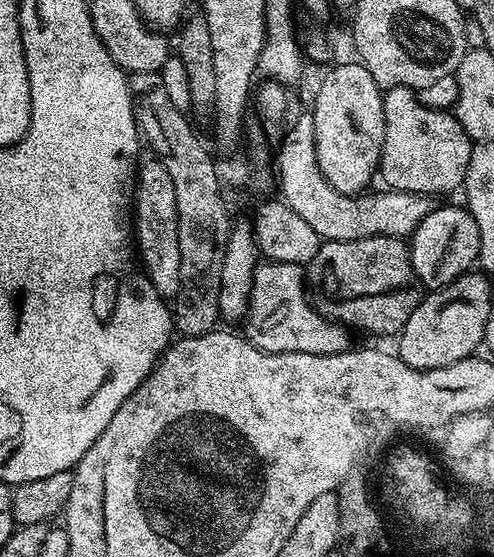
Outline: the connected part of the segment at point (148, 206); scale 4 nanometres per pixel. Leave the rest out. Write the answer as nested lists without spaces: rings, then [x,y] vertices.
[[[157,160],[144,161],[137,170],[137,185],[133,199],[133,230],[137,235],[137,254],[147,278],[165,300],[174,299],[181,284],[181,248],[177,248],[177,200],[173,196],[173,180]]]

